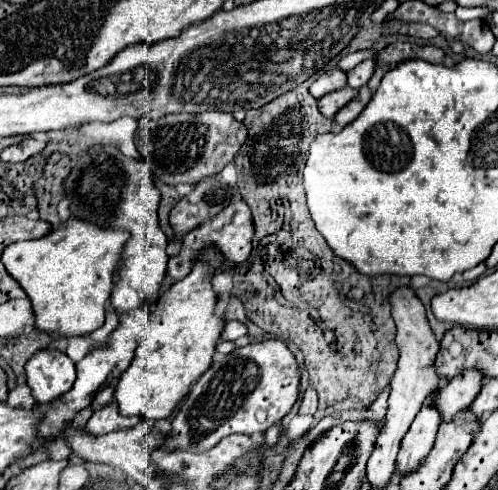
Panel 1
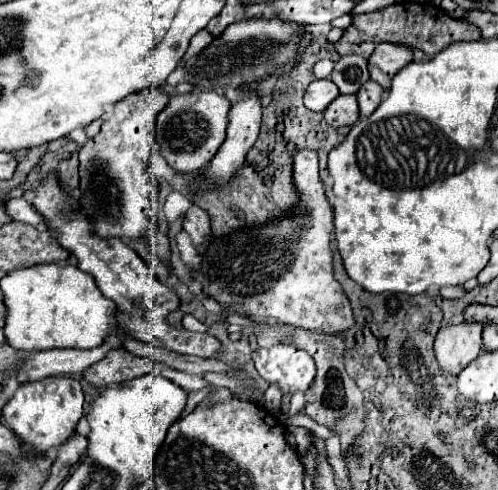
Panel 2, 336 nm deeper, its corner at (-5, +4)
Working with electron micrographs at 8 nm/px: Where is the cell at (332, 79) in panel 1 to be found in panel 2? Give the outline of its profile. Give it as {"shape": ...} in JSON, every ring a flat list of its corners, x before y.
{"shape":[[314,79,304,95,304,105,310,111,324,111,340,95,338,87,330,79]]}

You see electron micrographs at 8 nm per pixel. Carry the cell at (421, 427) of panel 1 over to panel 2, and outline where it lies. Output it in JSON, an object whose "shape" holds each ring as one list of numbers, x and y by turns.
{"shape":[[460,323,446,325,438,331,434,353,442,371,456,375,480,355,482,327,482,323]]}

